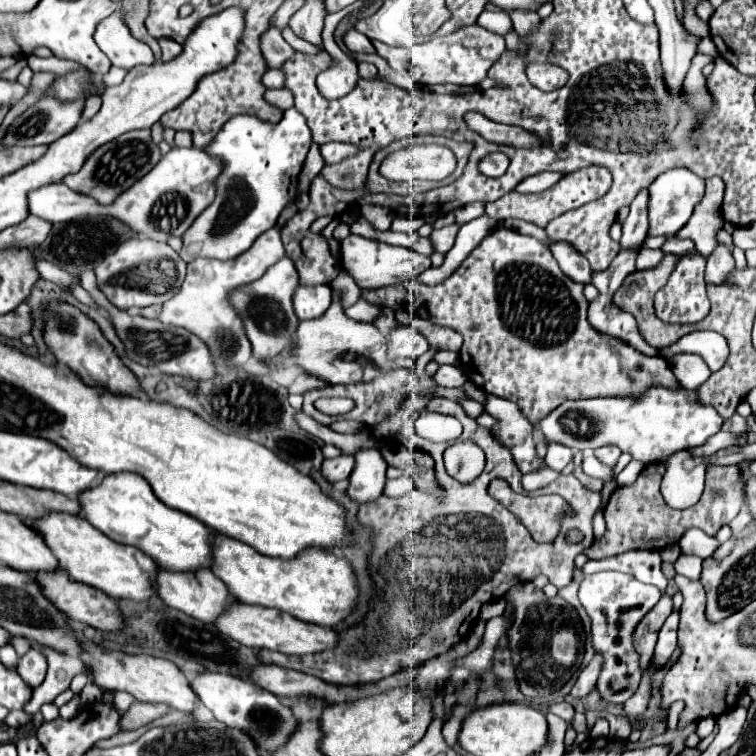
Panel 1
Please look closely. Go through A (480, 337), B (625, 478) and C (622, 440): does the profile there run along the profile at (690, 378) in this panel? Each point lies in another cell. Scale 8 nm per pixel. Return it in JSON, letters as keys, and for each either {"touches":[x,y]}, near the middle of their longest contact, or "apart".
{"A":{"touches":[673,372]},"B":"apart","C":{"touches":[687,388]}}

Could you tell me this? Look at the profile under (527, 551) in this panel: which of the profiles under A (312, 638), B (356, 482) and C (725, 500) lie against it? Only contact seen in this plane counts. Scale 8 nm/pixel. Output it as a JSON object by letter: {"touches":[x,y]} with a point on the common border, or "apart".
{"A":{"touches":[302,655]},"B":{"touches":[373,500]},"C":{"touches":[589,546]}}

